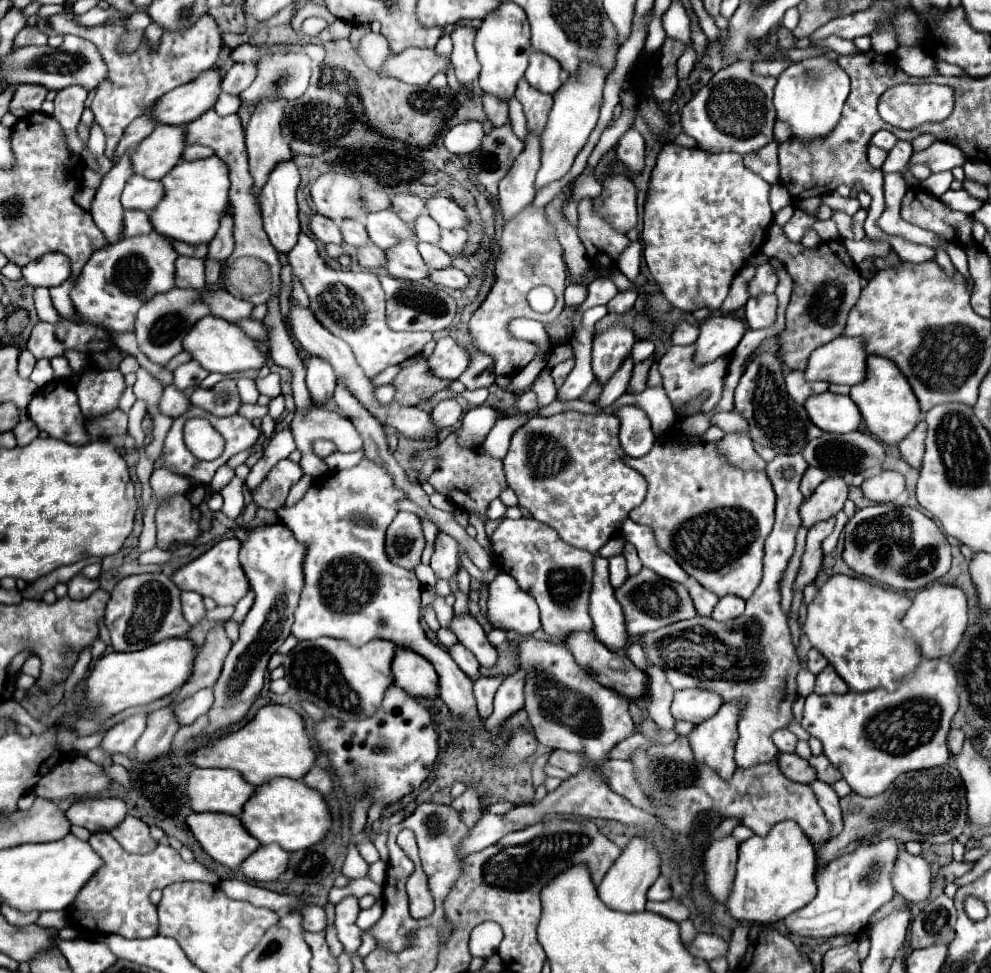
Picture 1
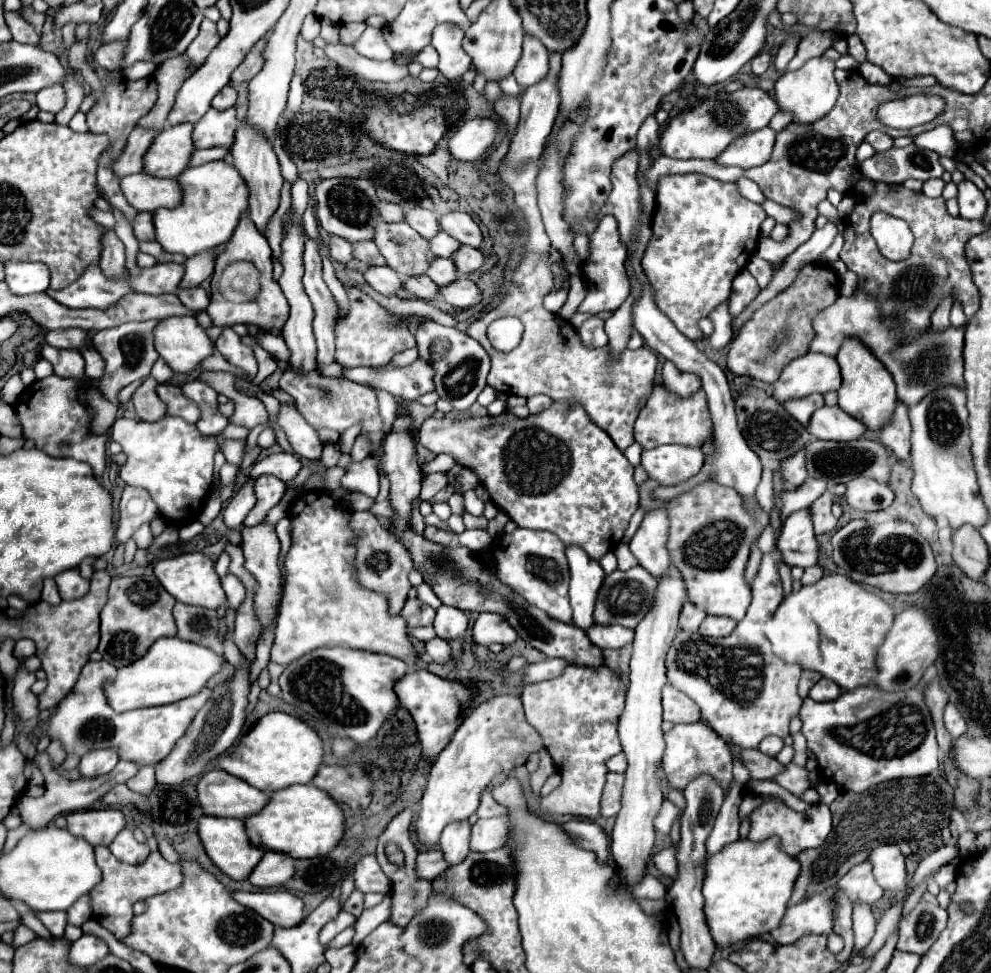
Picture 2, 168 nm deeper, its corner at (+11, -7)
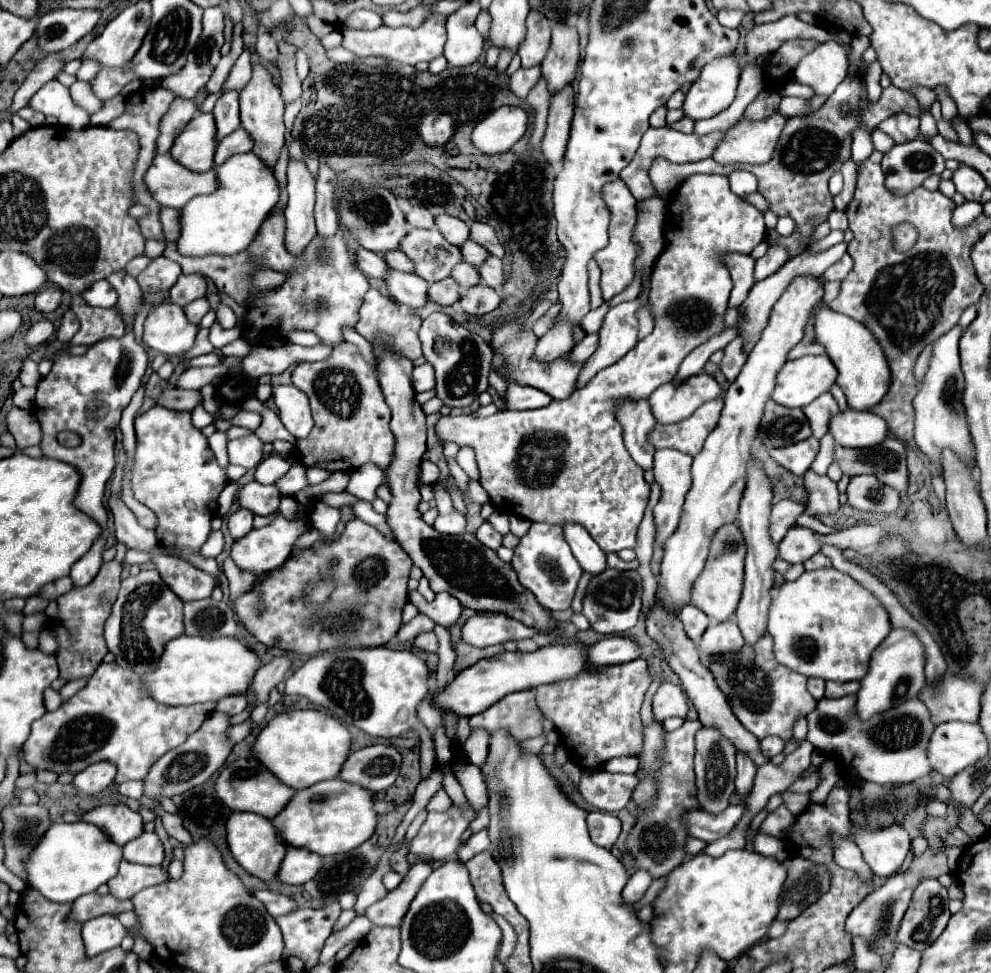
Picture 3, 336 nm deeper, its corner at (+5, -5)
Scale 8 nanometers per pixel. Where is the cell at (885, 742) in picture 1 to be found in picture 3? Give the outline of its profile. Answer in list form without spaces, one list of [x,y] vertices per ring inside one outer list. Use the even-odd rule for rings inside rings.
[[[855,694],[837,700],[823,698],[817,702],[817,708],[807,714],[807,740],[817,750],[839,756],[845,768],[853,768],[851,772],[855,776],[875,784],[905,784],[923,778],[933,770],[931,764],[927,764],[927,744],[935,726],[927,706],[919,698],[911,698],[907,704],[897,704],[867,722],[859,720],[855,700]]]

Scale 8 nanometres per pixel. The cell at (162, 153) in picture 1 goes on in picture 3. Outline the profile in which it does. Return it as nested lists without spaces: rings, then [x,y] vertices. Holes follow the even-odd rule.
[[[197,114],[175,138],[171,158],[193,172],[207,172],[213,168],[215,144],[213,114]]]

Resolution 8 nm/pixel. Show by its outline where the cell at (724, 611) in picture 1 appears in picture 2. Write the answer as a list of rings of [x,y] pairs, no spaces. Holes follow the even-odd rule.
[[[707,616],[703,620],[703,624],[699,626],[699,632],[703,636],[711,636],[711,638],[725,638],[735,630],[737,622],[733,618],[721,618],[721,616]]]

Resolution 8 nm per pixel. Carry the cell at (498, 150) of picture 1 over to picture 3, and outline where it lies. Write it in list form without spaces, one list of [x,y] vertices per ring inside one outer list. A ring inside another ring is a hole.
[[[539,66],[529,68],[529,70],[519,68],[519,70],[509,78],[509,88],[511,88],[511,92],[513,92],[517,98],[525,100],[527,94],[529,94],[529,90],[539,82],[539,78],[541,78]]]

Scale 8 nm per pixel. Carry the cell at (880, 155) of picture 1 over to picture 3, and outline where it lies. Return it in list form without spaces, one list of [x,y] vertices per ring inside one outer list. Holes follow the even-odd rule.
[[[875,130],[871,134],[871,138],[873,138],[873,148],[879,150],[879,152],[887,152],[893,146],[893,140],[887,134],[883,134],[881,130]]]

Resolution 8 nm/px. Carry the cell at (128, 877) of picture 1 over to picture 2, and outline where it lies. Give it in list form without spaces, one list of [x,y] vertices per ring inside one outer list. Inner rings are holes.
[[[97,846],[95,856],[97,856],[99,868],[103,870],[103,880],[91,890],[93,916],[101,926],[105,926],[109,932],[113,932],[117,940],[121,940],[125,934],[129,934],[129,922],[133,920],[133,910],[131,910],[133,902],[161,894],[161,892],[169,892],[183,882],[179,864],[169,864],[159,852],[151,852],[149,858],[137,866],[119,862],[117,858],[113,858],[111,850],[105,846]]]

